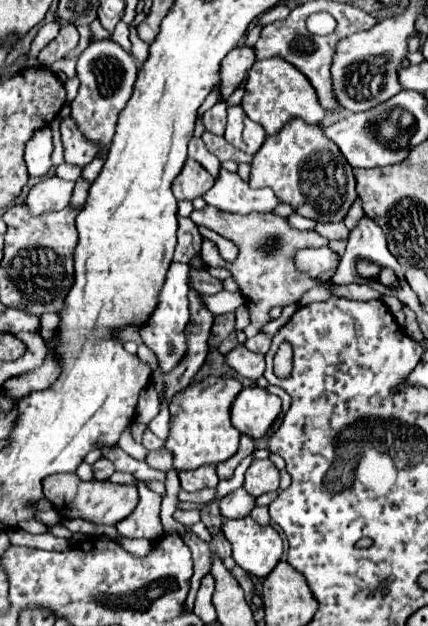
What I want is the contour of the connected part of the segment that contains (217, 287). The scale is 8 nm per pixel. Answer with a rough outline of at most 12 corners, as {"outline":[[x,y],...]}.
{"outline":[[190,267],[190,289],[202,295],[222,291],[222,281]]}

